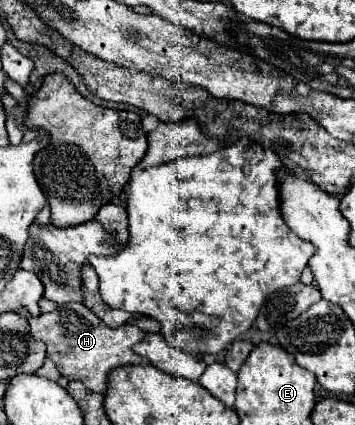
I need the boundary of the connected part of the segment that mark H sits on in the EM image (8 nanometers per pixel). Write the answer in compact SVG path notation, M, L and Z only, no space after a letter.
M65 303L55 311L45 313L41 317L31 317L27 309L19 309L31 325L31 335L47 345L47 357L57 365L63 377L79 379L93 393L105 393L109 385L109 373L117 367L125 365L147 365L145 357L139 357L133 351L133 345L139 343L147 333L137 325L123 325L117 329L105 327L105 323L83 303Z

